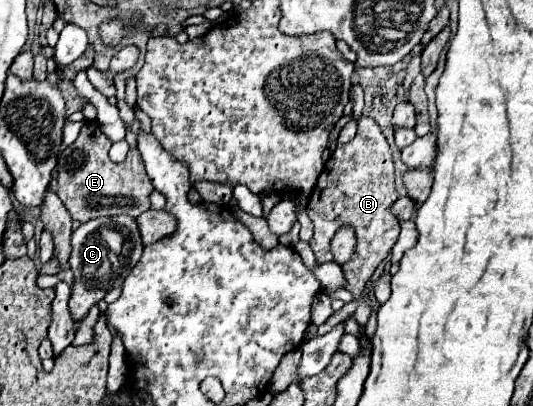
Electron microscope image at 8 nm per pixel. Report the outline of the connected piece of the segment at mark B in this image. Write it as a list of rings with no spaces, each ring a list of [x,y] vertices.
[[[360,118],[354,140],[338,146],[332,152],[306,206],[306,212],[314,224],[314,236],[310,240],[310,246],[314,250],[316,264],[334,260],[330,252],[330,240],[334,238],[338,228],[342,226],[354,228],[356,236],[354,258],[342,264],[342,272],[346,278],[344,288],[350,290],[356,300],[360,298],[366,280],[374,274],[378,264],[388,256],[388,252],[398,240],[400,222],[390,210],[390,206],[396,200],[398,192],[394,188],[394,164],[390,146],[380,126],[372,118]]]

